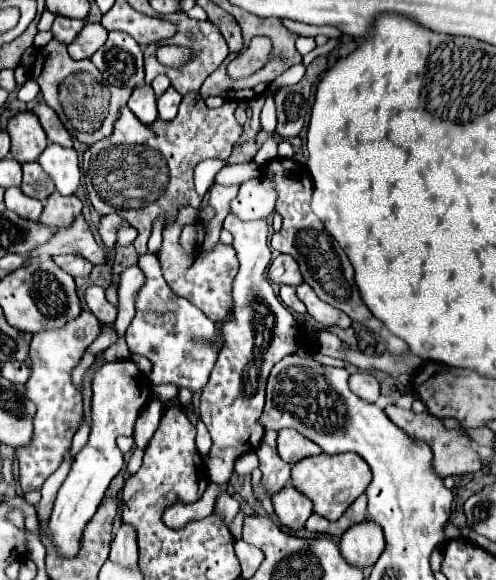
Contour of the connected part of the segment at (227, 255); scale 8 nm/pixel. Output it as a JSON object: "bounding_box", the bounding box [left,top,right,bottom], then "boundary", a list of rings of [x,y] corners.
{"bounding_box":[157,207,239,323],"boundary":[[[183,207],[179,209],[179,215],[173,223],[167,223],[163,229],[163,245],[157,253],[159,261],[161,261],[161,269],[163,269],[163,277],[167,281],[167,285],[171,287],[171,291],[179,297],[189,299],[193,305],[197,305],[211,321],[215,323],[223,323],[227,319],[227,315],[233,309],[233,299],[231,299],[231,283],[233,277],[237,275],[239,263],[235,257],[235,249],[231,245],[221,245],[217,243],[211,251],[207,253],[187,253],[181,245],[179,245],[179,237],[185,225],[195,225],[199,219],[199,211],[193,207]]]}

